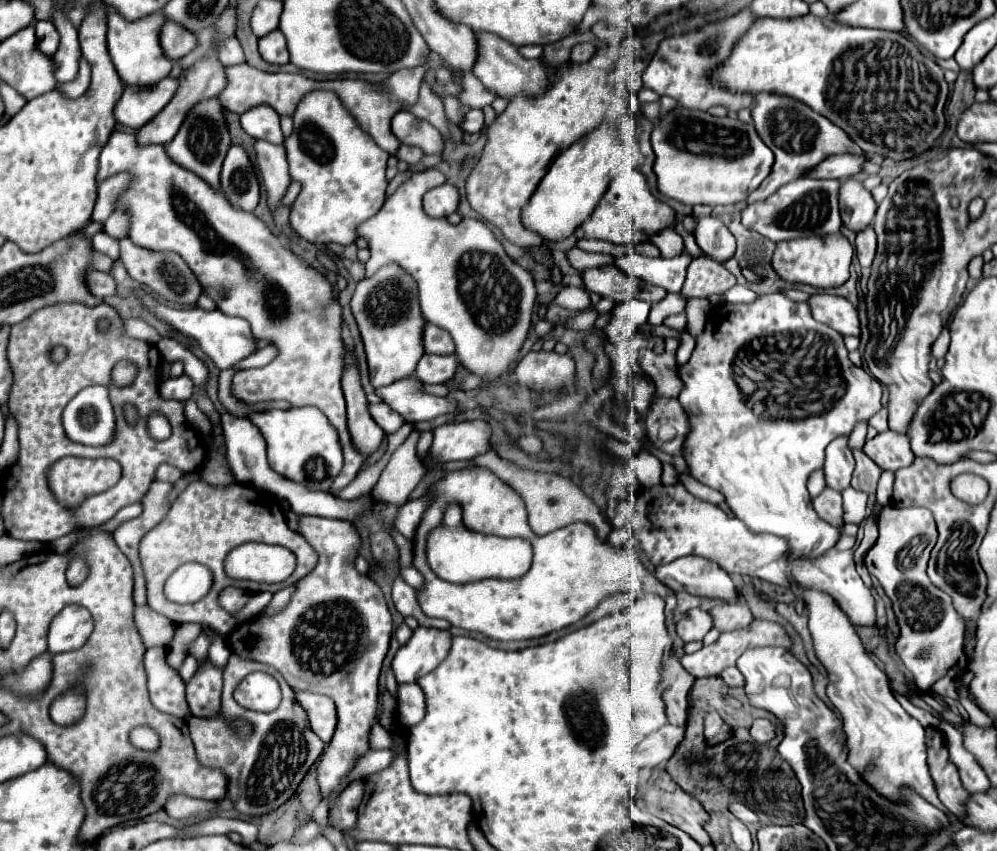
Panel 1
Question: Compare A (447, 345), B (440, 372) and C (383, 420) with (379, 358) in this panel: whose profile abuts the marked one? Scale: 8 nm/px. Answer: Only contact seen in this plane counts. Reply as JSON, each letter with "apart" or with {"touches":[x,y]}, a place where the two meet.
{"A":{"touches":[422,338]},"B":{"touches":[418,363]},"C":"apart"}

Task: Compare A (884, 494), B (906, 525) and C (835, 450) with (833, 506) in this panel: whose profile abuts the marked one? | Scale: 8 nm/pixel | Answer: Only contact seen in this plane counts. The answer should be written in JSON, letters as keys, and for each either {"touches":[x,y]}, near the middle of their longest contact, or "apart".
{"A":"apart","B":"apart","C":{"touches":[833,489]}}

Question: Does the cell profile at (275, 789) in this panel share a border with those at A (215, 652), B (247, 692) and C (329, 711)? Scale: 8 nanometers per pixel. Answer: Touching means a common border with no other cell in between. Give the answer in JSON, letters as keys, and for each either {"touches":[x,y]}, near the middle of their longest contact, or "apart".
{"A":{"touches":[228,663]},"B":{"touches":[254,709]},"C":{"touches":[308,718]}}

